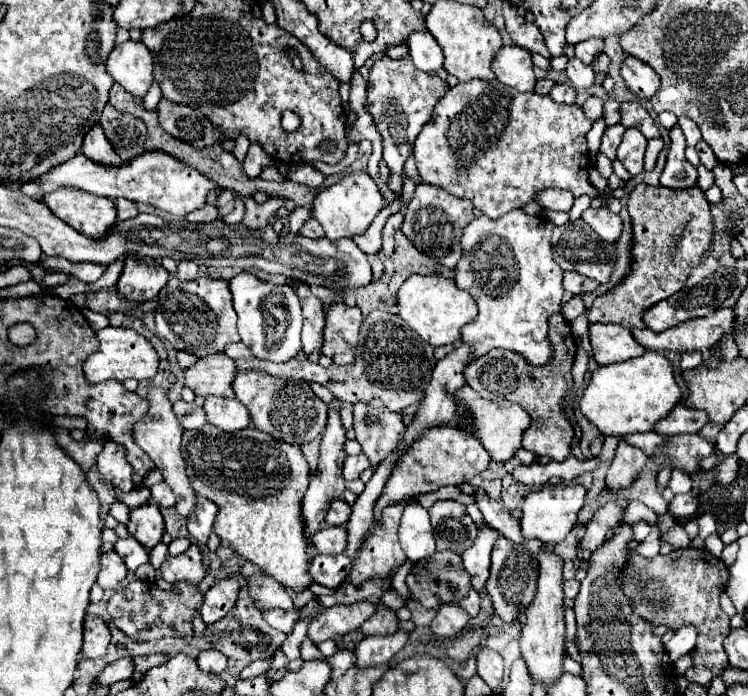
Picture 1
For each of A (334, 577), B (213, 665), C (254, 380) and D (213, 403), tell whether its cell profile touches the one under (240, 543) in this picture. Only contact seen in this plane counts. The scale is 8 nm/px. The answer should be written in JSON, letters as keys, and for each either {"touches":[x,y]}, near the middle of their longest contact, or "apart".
{"A":{"touches":[308,572]},"B":"apart","C":{"touches":[274,436]},"D":{"touches":[227,431]}}

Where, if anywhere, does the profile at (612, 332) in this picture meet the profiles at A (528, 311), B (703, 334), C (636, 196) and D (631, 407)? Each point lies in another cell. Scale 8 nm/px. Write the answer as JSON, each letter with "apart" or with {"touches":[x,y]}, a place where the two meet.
{"A":"apart","B":{"touches":[636,340]},"C":{"touches":[611,323]},"D":{"touches":[622,361]}}

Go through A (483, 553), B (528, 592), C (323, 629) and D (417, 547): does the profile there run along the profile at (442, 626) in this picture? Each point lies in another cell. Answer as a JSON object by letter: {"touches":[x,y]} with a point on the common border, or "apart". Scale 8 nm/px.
{"A":"apart","B":"apart","C":"apart","D":"apart"}

